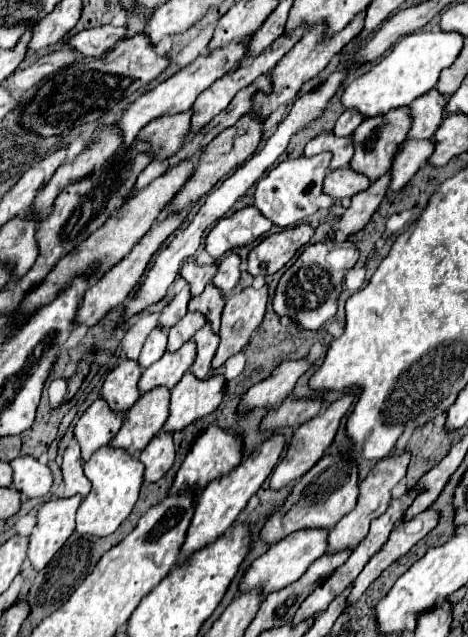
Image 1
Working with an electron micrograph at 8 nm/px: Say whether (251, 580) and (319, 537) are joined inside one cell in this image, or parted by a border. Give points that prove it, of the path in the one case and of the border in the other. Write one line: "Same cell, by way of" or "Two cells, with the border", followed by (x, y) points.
Same cell, by way of (276, 566)

